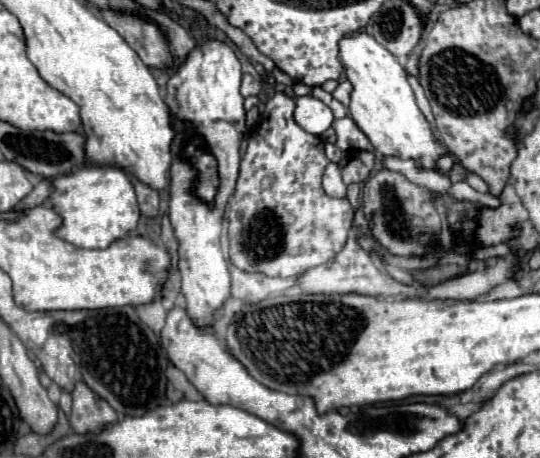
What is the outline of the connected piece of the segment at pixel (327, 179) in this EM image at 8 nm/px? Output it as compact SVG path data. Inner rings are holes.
M337 163L327 165L325 175L323 175L323 189L331 197L339 197L339 199L347 197L347 185L341 179L341 169Z

